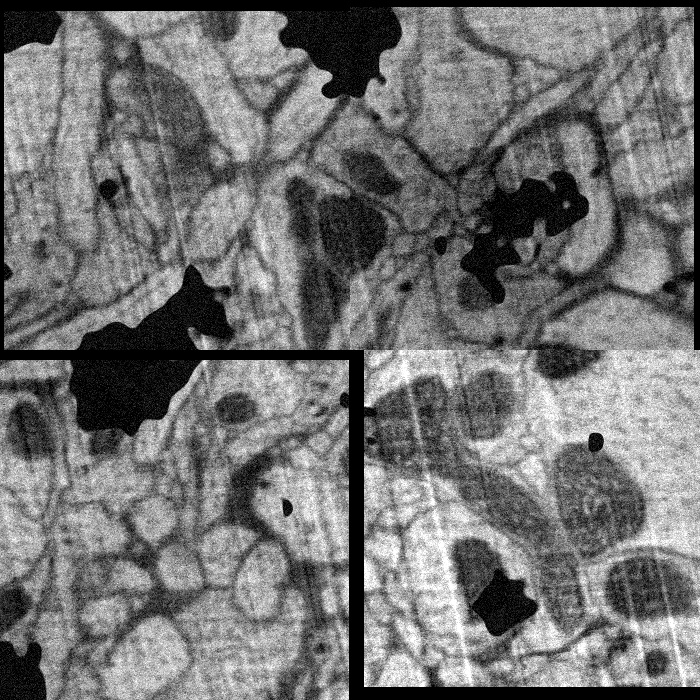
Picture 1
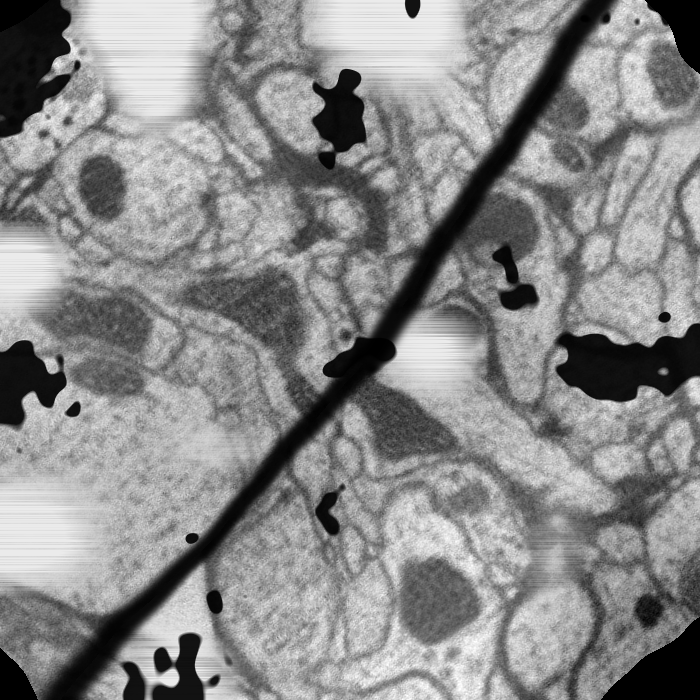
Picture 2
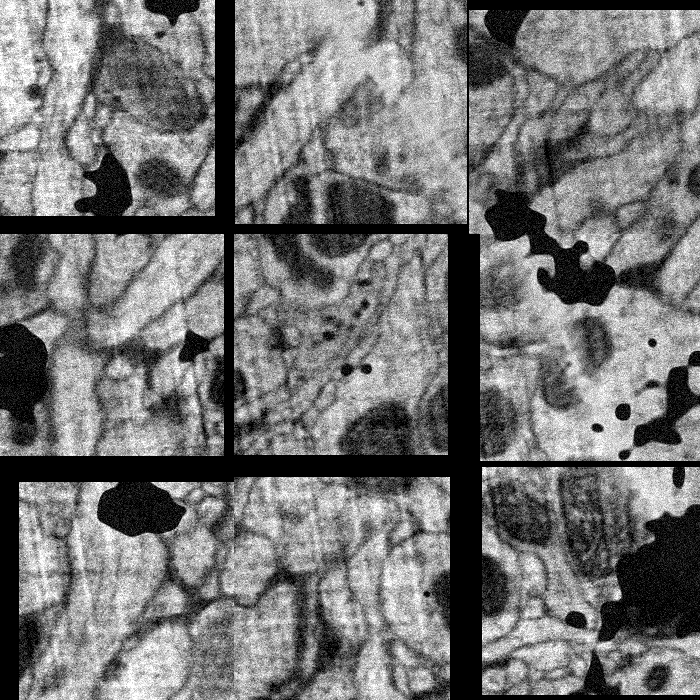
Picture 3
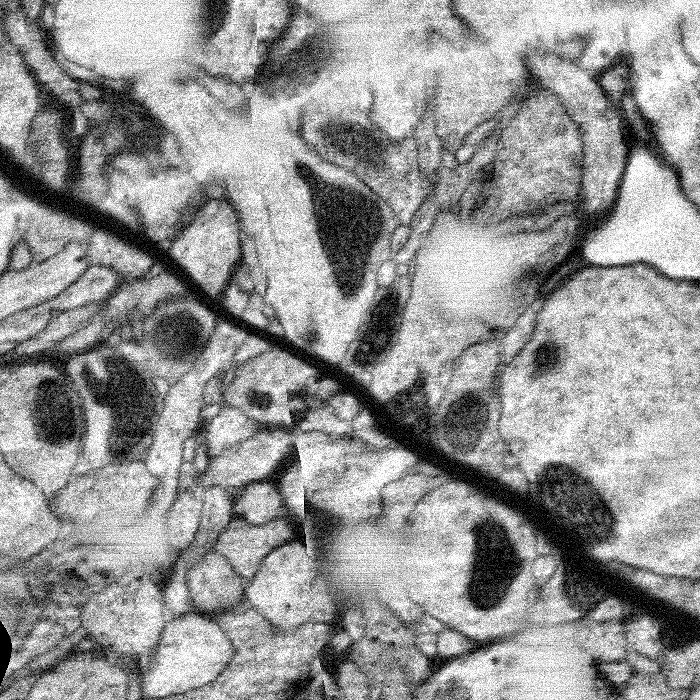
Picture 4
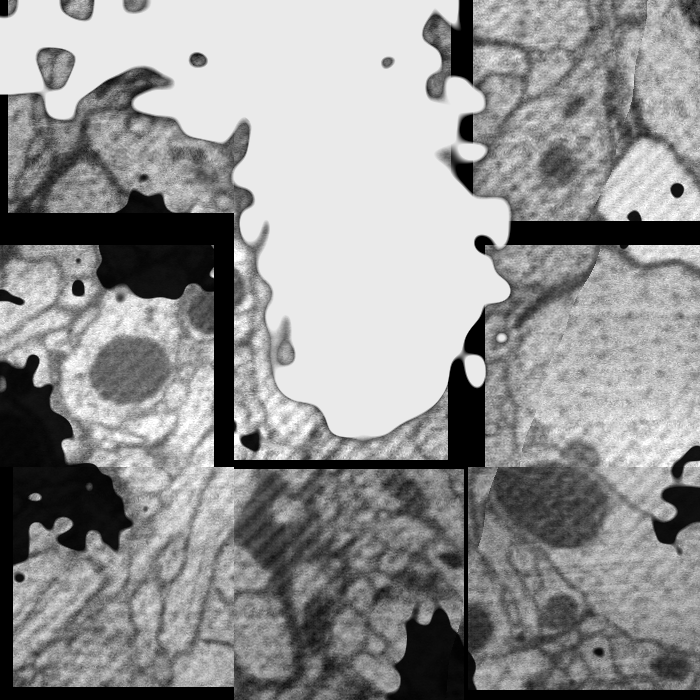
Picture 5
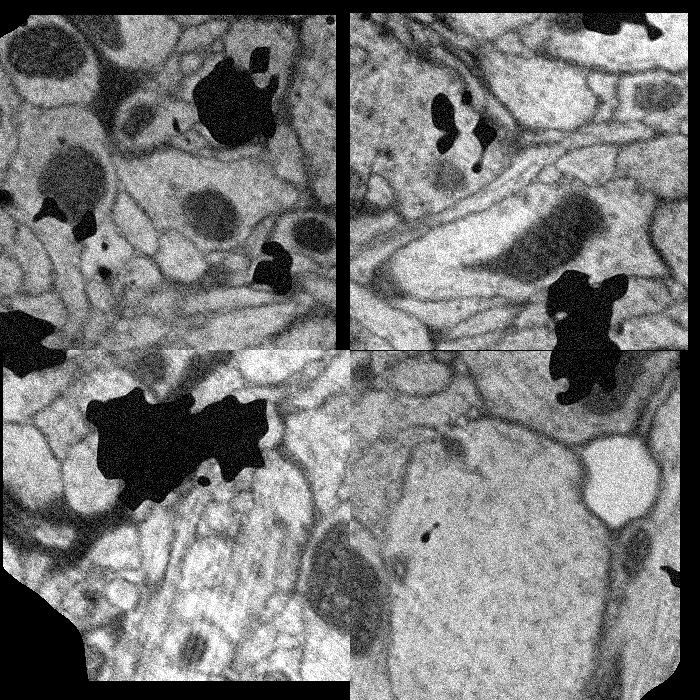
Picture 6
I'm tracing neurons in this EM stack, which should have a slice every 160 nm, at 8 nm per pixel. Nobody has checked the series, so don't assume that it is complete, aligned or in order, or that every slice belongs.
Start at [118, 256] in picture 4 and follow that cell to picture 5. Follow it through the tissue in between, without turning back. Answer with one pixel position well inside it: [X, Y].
[84, 196]

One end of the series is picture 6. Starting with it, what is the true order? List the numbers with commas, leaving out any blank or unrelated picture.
6, 5, 2, 4, 1, 3

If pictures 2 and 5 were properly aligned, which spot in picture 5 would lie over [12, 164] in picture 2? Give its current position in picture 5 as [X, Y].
[536, 669]

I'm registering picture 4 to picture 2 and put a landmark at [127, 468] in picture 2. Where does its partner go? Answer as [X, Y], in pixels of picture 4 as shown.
[605, 400]

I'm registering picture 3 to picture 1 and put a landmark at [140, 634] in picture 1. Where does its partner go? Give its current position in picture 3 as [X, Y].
[164, 646]

